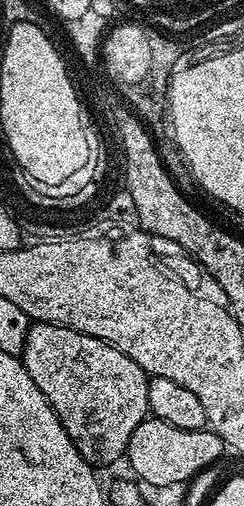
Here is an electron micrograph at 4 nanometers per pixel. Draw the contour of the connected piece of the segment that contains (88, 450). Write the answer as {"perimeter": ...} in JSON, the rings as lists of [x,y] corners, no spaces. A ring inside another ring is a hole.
{"perimeter":[[[34,322],[27,333],[25,348],[21,350],[20,360],[27,373],[31,373],[31,381],[39,385],[43,397],[51,405],[51,409],[59,417],[63,429],[67,429],[67,437],[79,449],[79,453],[94,468],[102,469],[124,456],[127,445],[131,441],[131,433],[139,429],[144,419],[150,418],[147,389],[150,376],[127,353],[119,353],[107,341],[91,337],[87,333],[79,333],[75,329],[67,329],[50,323]]]}

